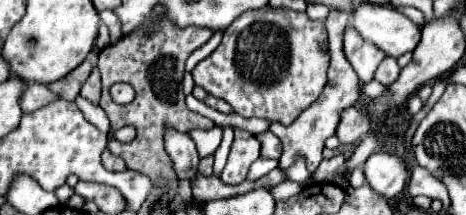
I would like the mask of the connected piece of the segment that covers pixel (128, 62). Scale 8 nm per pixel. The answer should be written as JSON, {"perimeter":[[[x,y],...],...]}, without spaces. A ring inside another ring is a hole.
{"perimeter":[[[163,18],[153,32],[153,36],[147,36],[143,32],[133,32],[131,36],[121,38],[115,46],[107,46],[101,50],[97,68],[101,70],[101,102],[99,106],[105,110],[105,114],[111,120],[111,130],[119,130],[123,126],[135,126],[137,136],[129,142],[117,142],[109,140],[109,150],[115,156],[121,156],[131,170],[139,170],[147,176],[151,176],[153,182],[159,178],[169,180],[169,198],[177,192],[177,176],[173,170],[173,162],[167,156],[163,148],[163,132],[167,128],[175,128],[179,132],[187,132],[193,128],[211,130],[215,124],[209,118],[203,118],[195,112],[191,112],[185,104],[183,94],[183,74],[185,74],[185,60],[187,56],[201,48],[211,38],[209,28],[175,28],[167,18]],[[117,82],[127,82],[135,90],[135,100],[131,104],[115,104],[109,96],[109,88]]]}

